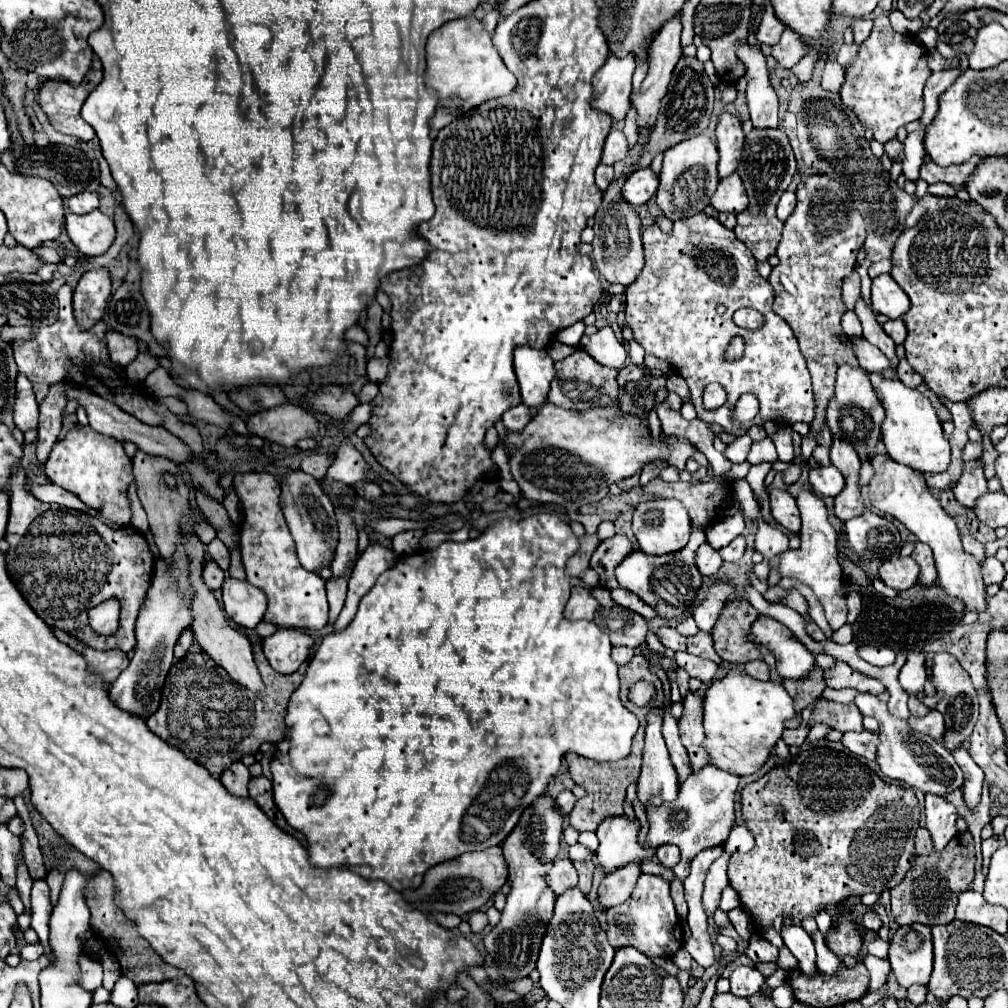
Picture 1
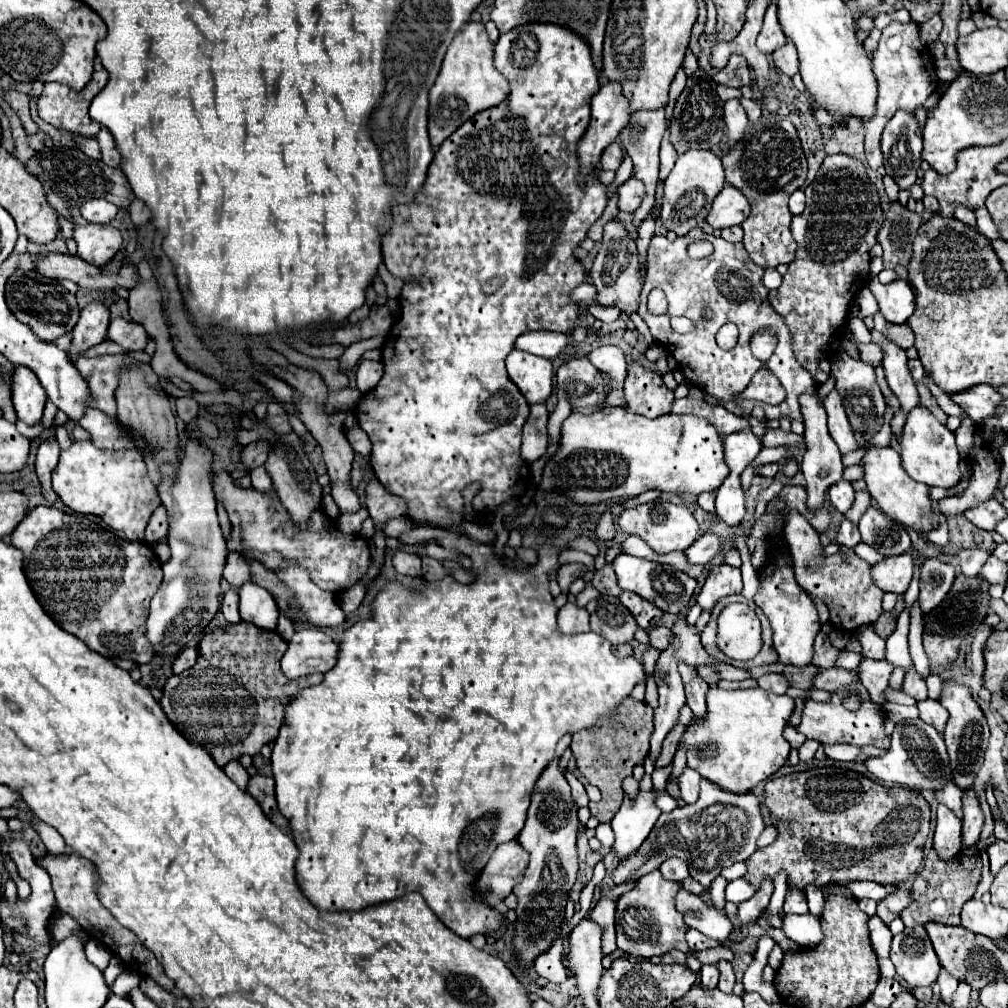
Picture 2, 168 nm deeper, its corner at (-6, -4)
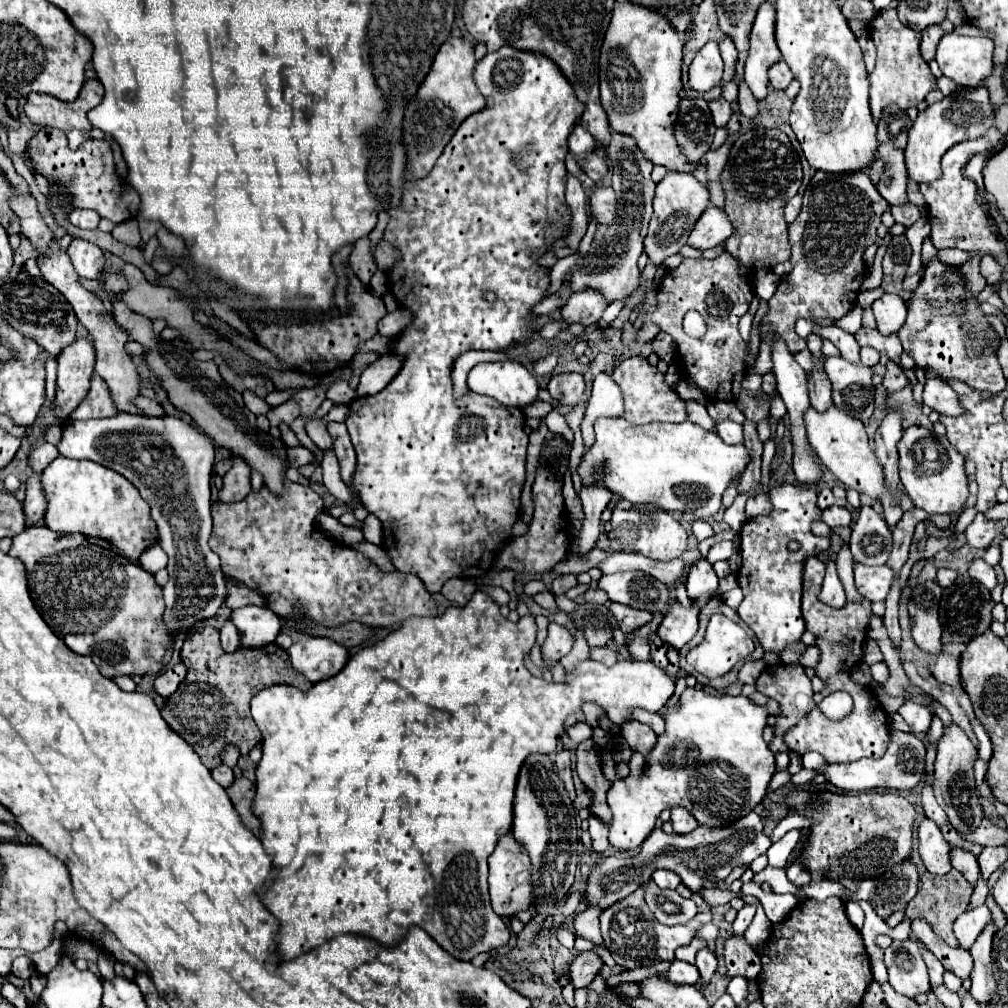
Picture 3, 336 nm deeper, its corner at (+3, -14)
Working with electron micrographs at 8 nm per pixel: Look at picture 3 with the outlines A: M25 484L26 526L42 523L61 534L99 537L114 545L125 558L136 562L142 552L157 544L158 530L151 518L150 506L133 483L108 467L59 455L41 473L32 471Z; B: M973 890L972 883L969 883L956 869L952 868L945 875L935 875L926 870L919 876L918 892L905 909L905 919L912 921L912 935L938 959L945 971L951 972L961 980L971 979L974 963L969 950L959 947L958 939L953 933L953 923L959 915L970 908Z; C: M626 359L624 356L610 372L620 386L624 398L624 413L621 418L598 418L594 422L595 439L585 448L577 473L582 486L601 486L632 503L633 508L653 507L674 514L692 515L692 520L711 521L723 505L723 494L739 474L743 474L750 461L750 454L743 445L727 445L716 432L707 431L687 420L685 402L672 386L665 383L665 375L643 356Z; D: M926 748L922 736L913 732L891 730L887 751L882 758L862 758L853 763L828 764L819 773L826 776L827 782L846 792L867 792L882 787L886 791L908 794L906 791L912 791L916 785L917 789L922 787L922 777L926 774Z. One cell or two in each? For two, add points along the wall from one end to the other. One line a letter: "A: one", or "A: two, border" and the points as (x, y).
A: two, border (41, 473), (40, 484), (47, 499), (42, 522)
B: two, border (912, 921), (915, 918), (921, 918), (951, 946), (958, 946)
C: two, border (621, 418), (640, 424), (652, 421), (681, 422), (686, 420)
D: one

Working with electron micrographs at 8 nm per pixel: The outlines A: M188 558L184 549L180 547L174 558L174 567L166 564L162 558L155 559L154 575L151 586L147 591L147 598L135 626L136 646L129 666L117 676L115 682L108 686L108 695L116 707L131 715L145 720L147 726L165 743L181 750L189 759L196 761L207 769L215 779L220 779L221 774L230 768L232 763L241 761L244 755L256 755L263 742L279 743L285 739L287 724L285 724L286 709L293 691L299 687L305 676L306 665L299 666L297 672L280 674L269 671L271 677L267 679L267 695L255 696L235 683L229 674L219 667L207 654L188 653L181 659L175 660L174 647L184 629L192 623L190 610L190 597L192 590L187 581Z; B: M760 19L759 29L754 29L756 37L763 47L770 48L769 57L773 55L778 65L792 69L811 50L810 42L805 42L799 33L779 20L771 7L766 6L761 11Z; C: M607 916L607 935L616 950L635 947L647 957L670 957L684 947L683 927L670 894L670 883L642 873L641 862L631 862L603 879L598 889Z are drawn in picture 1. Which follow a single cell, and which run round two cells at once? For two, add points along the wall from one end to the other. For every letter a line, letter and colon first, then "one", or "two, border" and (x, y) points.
A: two, border (175, 660), (169, 667), (162, 684), (158, 707), (146, 719), (146, 722)
B: two, border (788, 26), (782, 31), (778, 41), (770, 48)
C: two, border (642, 873), (637, 878), (630, 894), (620, 903), (610, 906), (605, 910)

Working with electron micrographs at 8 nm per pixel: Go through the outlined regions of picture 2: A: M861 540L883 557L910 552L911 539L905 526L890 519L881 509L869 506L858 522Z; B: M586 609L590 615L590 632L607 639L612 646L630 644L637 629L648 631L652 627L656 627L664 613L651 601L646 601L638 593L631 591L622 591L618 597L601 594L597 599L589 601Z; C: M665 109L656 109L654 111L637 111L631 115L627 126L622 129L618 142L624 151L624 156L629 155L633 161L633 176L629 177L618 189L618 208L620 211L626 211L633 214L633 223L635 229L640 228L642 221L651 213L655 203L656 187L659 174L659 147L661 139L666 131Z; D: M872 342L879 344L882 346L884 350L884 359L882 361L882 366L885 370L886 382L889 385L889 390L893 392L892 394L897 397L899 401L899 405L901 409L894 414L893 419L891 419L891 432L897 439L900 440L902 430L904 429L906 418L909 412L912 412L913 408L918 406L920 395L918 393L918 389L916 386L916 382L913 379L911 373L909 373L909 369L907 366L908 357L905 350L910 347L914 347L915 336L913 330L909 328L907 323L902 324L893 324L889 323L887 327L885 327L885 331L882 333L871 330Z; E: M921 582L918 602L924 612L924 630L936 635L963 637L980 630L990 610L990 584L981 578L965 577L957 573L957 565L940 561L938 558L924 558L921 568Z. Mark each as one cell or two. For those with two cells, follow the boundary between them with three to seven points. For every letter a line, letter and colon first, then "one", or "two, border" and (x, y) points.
A: one
B: two, border (618, 597), (618, 600), (630, 612), (639, 627)
C: two, border (633, 176), (644, 184), (644, 194), (633, 213)
D: two, border (881, 333), (893, 343), (904, 350)
E: two, border (957, 573), (944, 598), (931, 612), (924, 614)

